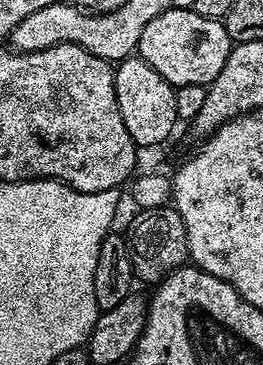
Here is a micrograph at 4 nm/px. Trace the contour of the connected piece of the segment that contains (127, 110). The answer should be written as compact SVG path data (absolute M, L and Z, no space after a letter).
M136 54L128 60L120 61L115 71L115 94L119 102L119 114L123 114L123 126L127 126L127 134L131 134L134 144L141 150L163 143L172 134L173 127L179 124L175 110L177 89L164 80L159 70L152 68Z

